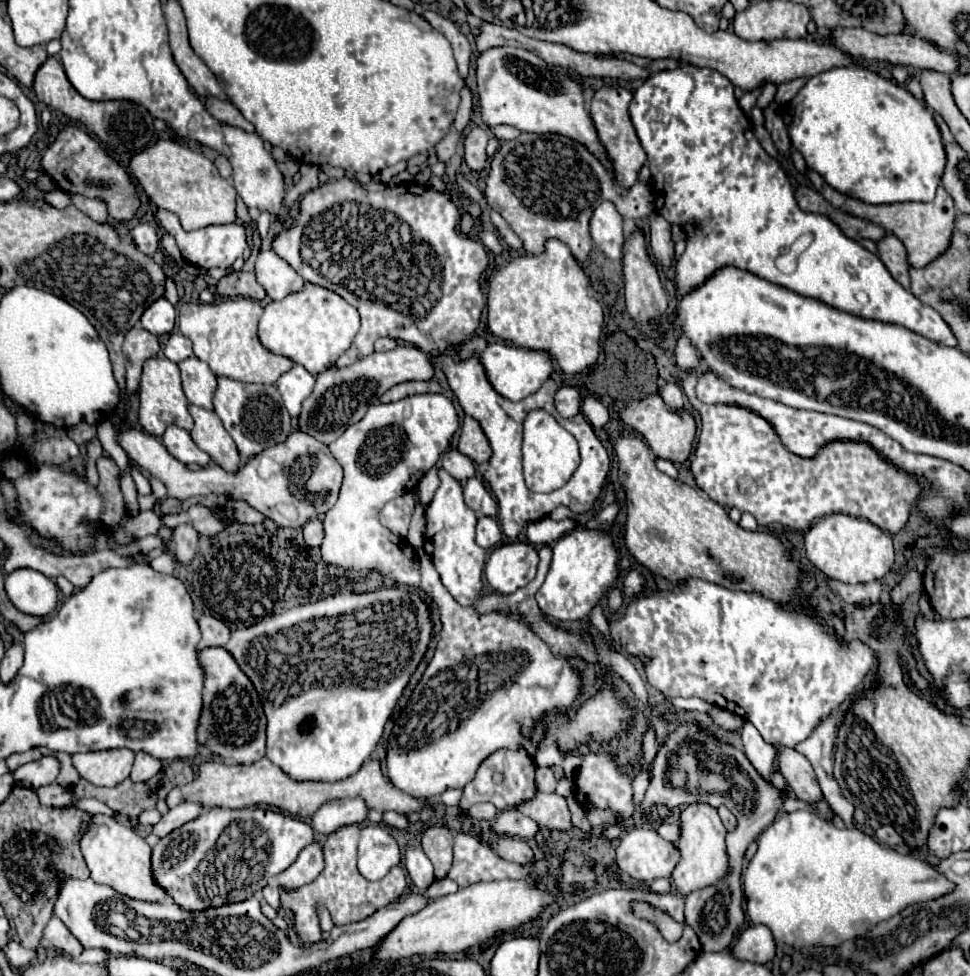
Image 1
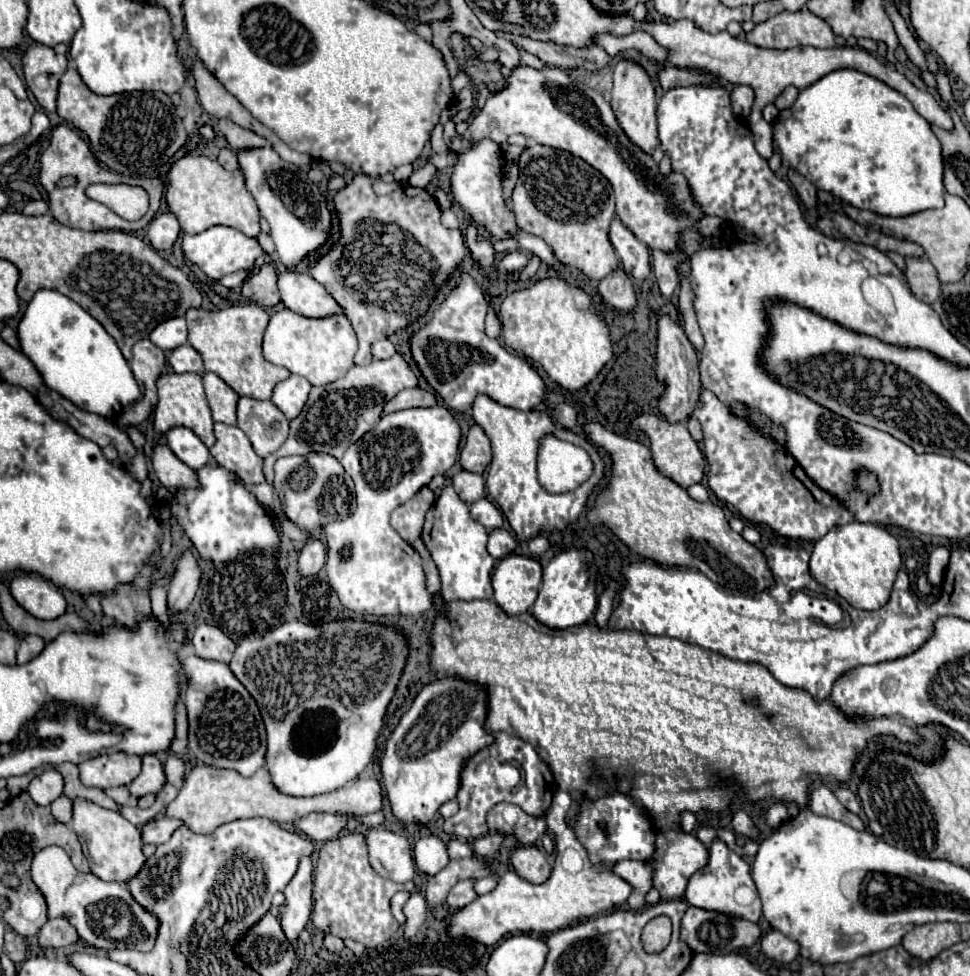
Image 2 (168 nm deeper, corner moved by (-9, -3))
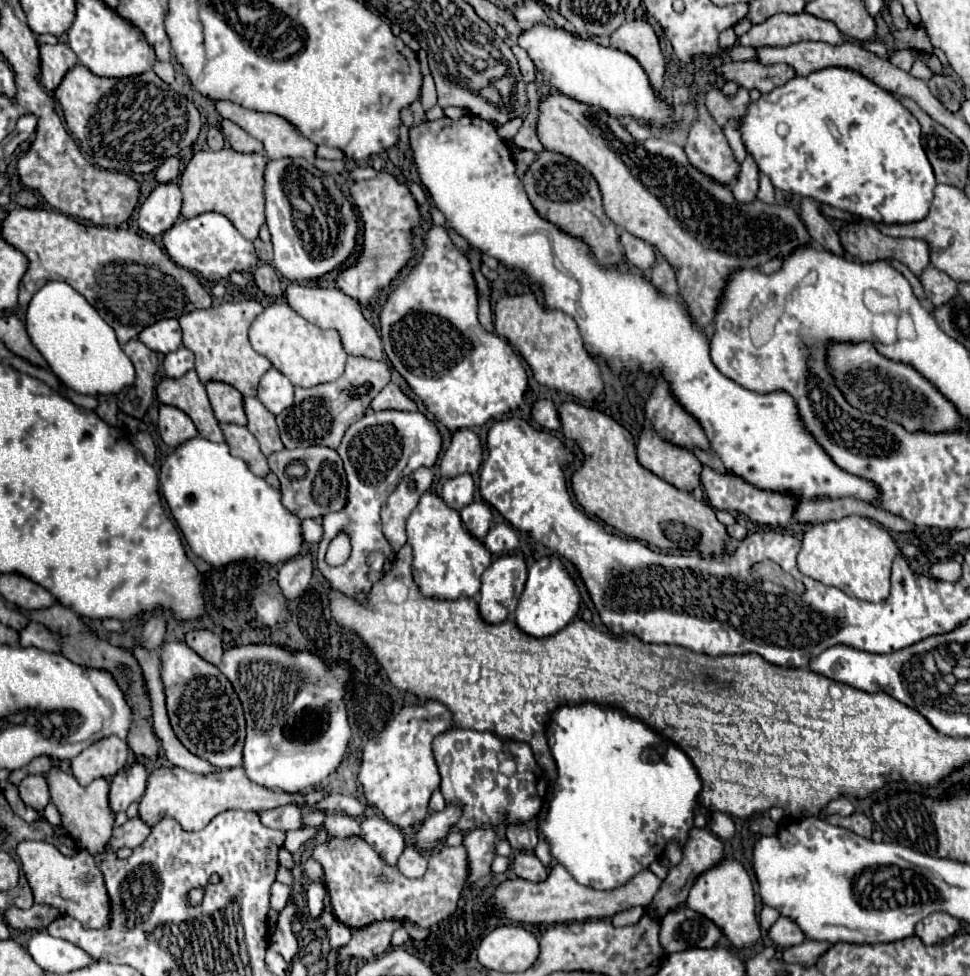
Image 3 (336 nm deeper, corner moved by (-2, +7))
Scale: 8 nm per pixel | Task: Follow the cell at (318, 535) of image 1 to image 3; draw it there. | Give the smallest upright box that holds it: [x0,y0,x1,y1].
[278,554,312,598]

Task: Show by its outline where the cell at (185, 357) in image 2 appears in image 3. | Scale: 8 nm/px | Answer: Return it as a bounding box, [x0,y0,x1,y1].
[164,346,194,378]

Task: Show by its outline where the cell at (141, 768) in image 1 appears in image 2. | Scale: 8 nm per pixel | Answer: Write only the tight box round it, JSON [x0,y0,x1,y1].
[129,756,165,798]

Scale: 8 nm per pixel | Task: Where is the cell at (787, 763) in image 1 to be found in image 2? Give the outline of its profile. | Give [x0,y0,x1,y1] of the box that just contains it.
[809,786,867,830]

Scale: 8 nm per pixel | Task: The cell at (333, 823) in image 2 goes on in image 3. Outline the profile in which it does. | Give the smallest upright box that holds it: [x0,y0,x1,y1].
[258,804,304,830]

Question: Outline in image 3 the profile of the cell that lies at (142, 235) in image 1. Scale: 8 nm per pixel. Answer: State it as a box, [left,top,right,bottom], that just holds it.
[138,184,182,236]

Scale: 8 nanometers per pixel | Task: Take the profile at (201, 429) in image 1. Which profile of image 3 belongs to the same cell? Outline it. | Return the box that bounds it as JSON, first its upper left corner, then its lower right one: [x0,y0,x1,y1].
[220,424,268,476]

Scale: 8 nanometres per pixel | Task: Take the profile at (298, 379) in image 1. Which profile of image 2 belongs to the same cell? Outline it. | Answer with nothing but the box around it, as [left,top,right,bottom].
[271,376,311,420]

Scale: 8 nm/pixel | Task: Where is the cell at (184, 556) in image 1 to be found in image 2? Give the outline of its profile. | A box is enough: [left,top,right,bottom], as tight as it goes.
[167,550,199,618]

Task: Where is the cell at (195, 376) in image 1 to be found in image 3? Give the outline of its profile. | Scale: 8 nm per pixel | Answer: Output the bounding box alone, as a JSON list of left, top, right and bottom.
[206,382,246,424]

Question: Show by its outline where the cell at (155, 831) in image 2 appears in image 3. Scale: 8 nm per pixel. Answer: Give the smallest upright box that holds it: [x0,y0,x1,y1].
[108,816,152,852]

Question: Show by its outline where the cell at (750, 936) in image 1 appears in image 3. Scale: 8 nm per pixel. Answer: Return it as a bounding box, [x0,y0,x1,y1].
[768,916,804,948]

